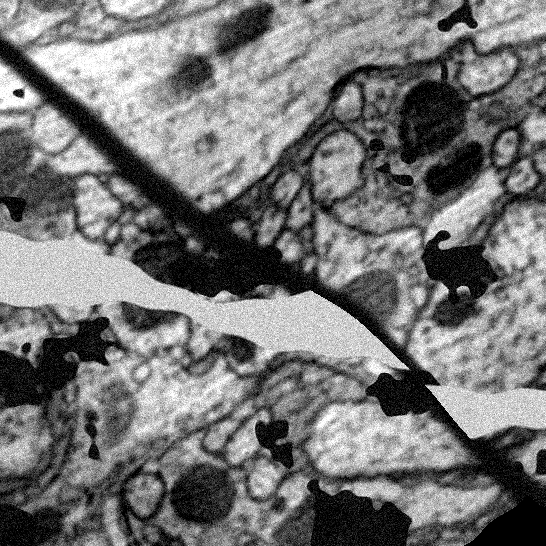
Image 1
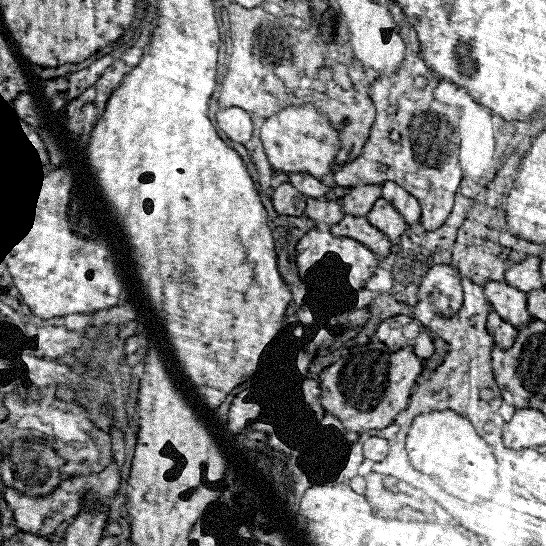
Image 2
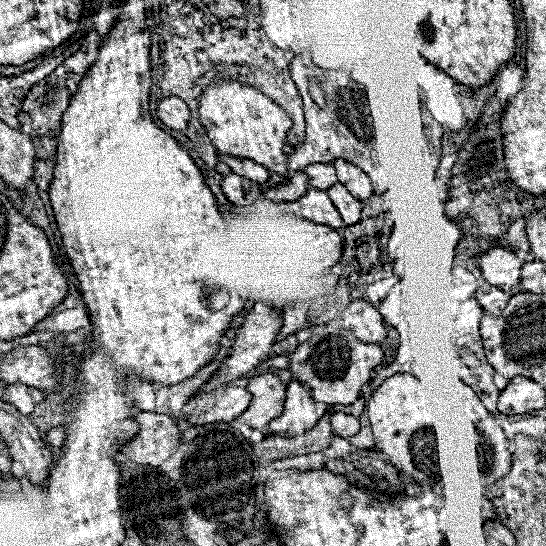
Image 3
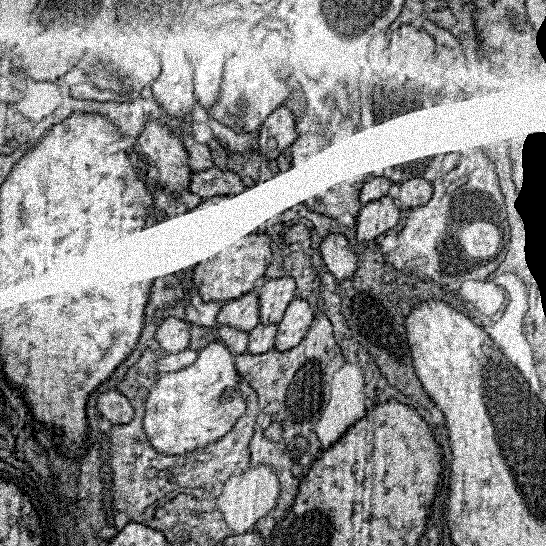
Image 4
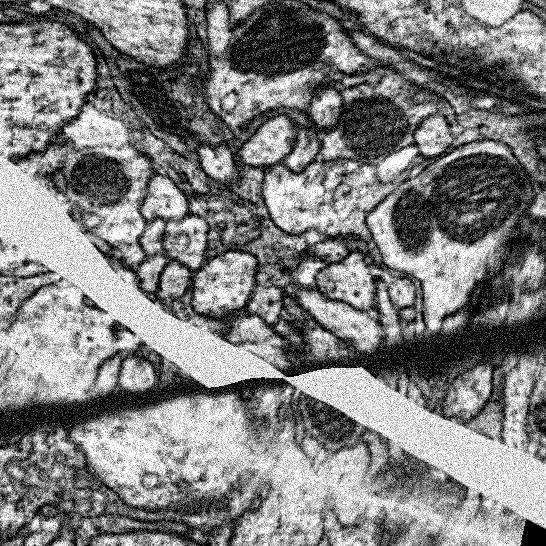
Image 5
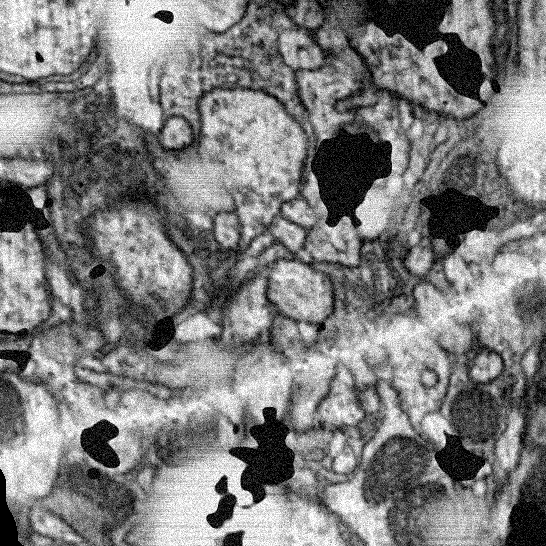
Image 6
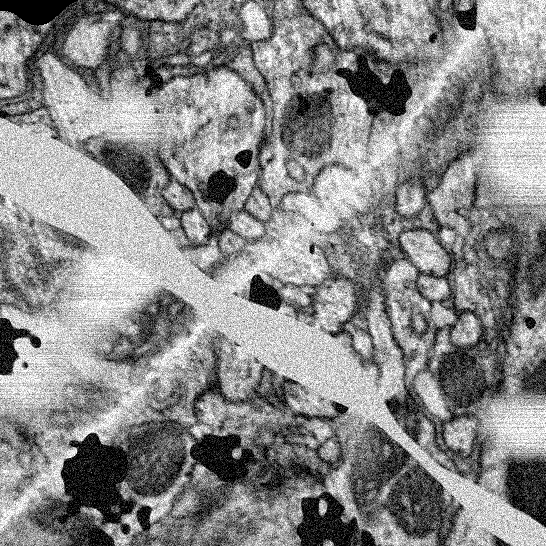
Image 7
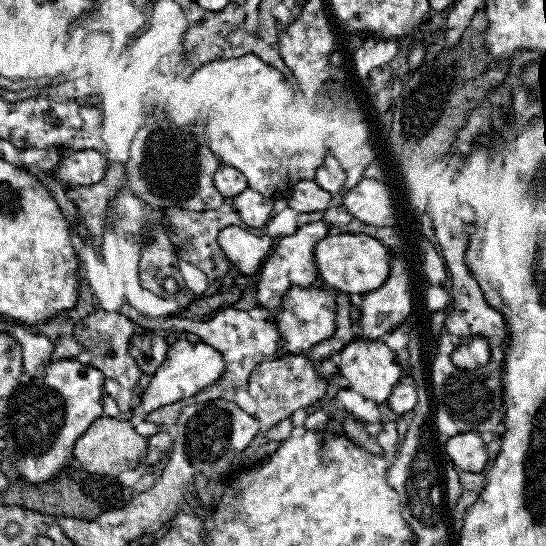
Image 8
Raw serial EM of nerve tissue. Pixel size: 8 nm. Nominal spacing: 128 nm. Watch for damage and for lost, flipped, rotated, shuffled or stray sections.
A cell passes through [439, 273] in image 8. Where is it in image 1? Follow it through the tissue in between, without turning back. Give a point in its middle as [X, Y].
[242, 446]

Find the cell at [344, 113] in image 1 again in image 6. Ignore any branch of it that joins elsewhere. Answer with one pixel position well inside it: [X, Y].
[178, 134]

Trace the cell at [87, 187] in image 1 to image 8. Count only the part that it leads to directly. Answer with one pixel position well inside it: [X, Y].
[308, 316]

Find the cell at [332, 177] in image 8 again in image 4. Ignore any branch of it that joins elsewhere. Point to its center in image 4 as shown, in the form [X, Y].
[238, 342]

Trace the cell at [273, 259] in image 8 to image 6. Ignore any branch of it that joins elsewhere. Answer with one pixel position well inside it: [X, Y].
[247, 316]

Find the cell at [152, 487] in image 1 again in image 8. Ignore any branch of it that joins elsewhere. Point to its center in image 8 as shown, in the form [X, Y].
[467, 450]

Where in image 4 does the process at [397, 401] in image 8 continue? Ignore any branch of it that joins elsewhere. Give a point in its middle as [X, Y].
[280, 127]

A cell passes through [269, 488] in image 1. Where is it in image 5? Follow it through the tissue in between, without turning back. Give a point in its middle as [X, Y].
[326, 107]

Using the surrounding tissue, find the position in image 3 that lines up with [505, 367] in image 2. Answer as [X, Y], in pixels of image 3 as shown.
[497, 338]

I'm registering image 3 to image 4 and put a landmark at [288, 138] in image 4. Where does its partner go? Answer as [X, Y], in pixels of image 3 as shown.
[376, 322]

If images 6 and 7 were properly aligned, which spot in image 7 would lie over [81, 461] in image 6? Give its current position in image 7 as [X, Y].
[54, 496]

